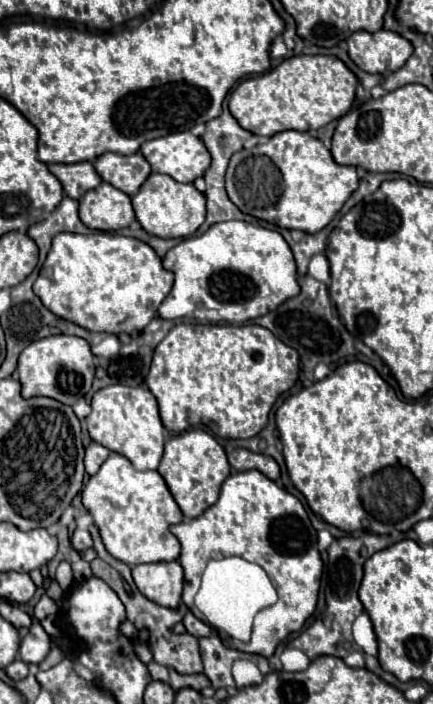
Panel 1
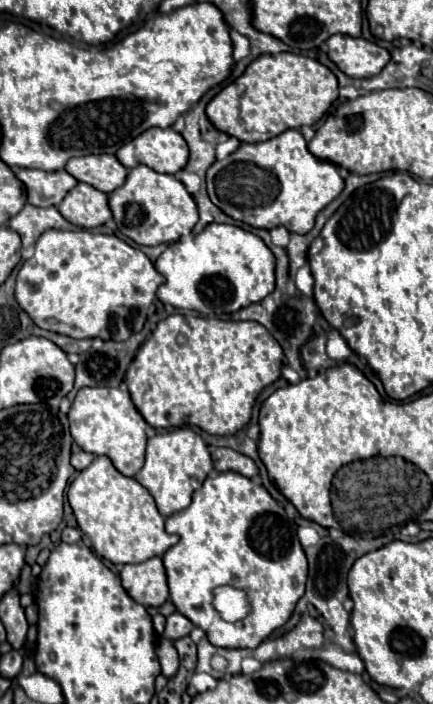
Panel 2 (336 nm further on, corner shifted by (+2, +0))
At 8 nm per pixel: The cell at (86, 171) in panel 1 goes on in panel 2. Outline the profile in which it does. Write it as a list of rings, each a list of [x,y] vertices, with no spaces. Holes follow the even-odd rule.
[[[14,169],[14,175],[24,183],[28,203],[34,207],[58,205],[64,195],[78,183],[64,169],[60,171],[38,171],[38,169]]]

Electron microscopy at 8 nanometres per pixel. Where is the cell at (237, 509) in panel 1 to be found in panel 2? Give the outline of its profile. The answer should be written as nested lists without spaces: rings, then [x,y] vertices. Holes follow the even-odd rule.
[[[212,471],[202,483],[202,487],[194,491],[192,503],[184,511],[166,517],[166,531],[176,533],[180,537],[180,541],[162,555],[170,599],[176,605],[176,609],[184,617],[188,617],[196,627],[200,627],[206,633],[208,641],[216,647],[258,647],[274,629],[282,627],[290,619],[298,599],[304,595],[308,563],[302,545],[296,537],[294,521],[288,519],[286,511],[278,505],[276,499],[272,499],[272,495],[262,485],[254,485],[244,475],[236,475],[234,471]],[[222,585],[232,585],[246,593],[250,613],[244,619],[232,623],[222,619],[216,611],[212,603],[214,589]]]

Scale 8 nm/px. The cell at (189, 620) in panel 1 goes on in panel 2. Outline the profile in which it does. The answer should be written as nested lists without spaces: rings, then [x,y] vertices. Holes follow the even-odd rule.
[[[172,613],[168,619],[166,619],[166,629],[162,633],[164,639],[170,639],[170,641],[176,641],[176,639],[182,639],[186,637],[190,631],[194,629],[194,625],[180,613]]]

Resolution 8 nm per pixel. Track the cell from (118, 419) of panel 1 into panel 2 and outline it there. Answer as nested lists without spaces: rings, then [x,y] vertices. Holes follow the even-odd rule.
[[[84,387],[76,393],[76,399],[68,413],[72,439],[80,445],[80,449],[92,455],[106,455],[114,463],[114,467],[126,475],[134,477],[136,471],[144,465],[146,451],[146,421],[132,405],[130,393],[126,389],[112,387]]]

